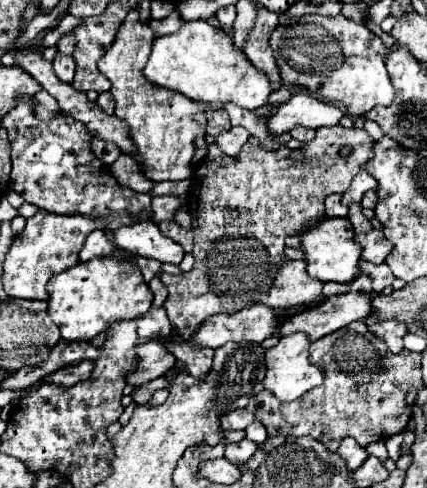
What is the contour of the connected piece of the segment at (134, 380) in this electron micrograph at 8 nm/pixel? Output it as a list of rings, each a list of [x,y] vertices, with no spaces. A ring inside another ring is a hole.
[[[147,342],[145,346],[137,346],[137,354],[141,354],[141,366],[137,366],[135,374],[127,378],[129,384],[145,384],[153,378],[165,376],[177,362],[163,342]]]

